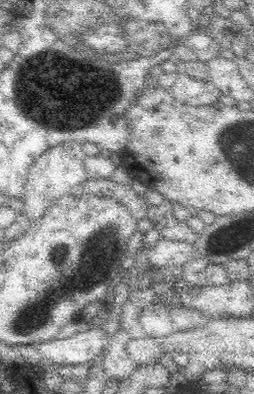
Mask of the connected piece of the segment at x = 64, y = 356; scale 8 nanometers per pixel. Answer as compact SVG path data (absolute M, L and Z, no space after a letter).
M102 328L75 333L64 339L52 339L35 347L40 360L52 365L71 367L86 364L101 354L108 344Z

